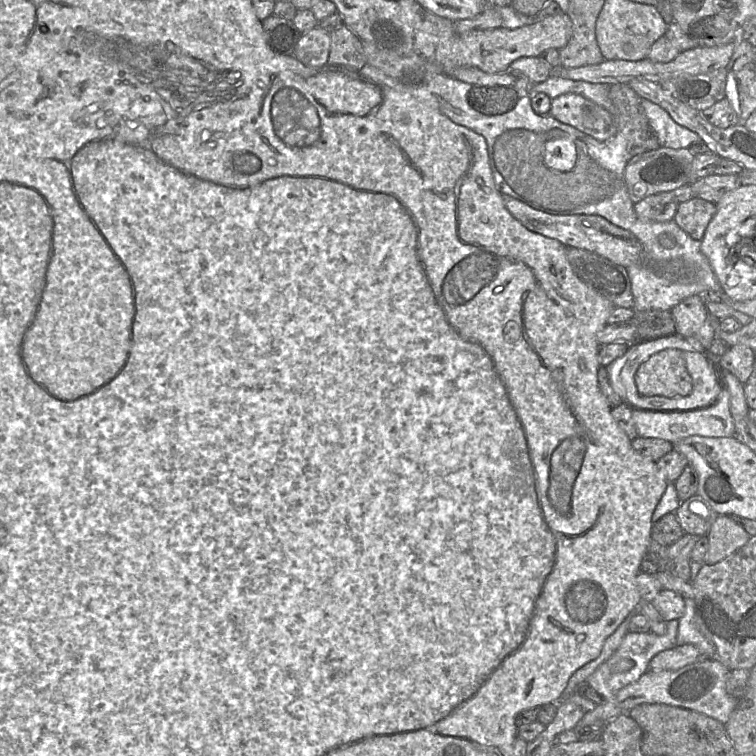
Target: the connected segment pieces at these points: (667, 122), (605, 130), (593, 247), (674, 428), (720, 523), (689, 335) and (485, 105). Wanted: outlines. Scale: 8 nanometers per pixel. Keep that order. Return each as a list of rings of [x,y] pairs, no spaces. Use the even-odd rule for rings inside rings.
[[[641,98],[641,106],[659,146],[688,149],[692,144],[702,141],[696,133],[676,123],[661,106],[644,98]]]
[[[565,93],[552,99],[550,115],[599,141],[617,133],[613,115],[579,94]]]
[[[503,195],[503,200],[510,214],[528,230],[548,238],[556,239],[566,247],[575,247],[594,252],[625,268],[639,263],[642,259],[642,246],[636,237],[629,231],[610,223],[599,215],[550,214],[535,209],[510,196]]]
[[[722,386],[718,400],[709,407],[690,411],[650,411],[633,409],[632,417],[639,437],[660,438],[675,443],[689,436],[732,437],[734,422],[730,413],[730,395]]]
[[[718,515],[707,533],[708,550],[703,564],[715,564],[743,546],[750,535],[728,515]]]
[[[693,295],[685,298],[679,304],[672,308],[671,314],[674,318],[676,335],[698,342],[703,348],[702,352],[710,355],[710,346],[715,338],[715,329],[713,318],[706,308],[706,304],[701,296]]]
[[[505,84],[474,86],[469,93],[470,104],[487,117],[511,111],[521,96]]]

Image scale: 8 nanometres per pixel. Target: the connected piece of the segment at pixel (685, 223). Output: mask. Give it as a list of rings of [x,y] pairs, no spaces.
[[[694,197],[678,204],[673,220],[691,238],[701,241],[716,211],[715,203]]]

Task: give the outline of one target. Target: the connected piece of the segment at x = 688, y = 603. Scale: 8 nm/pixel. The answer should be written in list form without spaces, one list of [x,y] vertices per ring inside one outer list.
[[[690,598],[685,600],[684,614],[678,619],[676,646],[692,644],[702,653],[703,658],[714,658],[714,645],[698,630],[695,623],[695,602]]]

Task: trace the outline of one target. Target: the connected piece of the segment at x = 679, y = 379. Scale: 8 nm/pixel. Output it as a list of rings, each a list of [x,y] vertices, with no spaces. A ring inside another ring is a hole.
[[[662,350],[640,364],[635,373],[638,391],[644,396],[681,398],[692,392],[692,379],[680,350]]]

